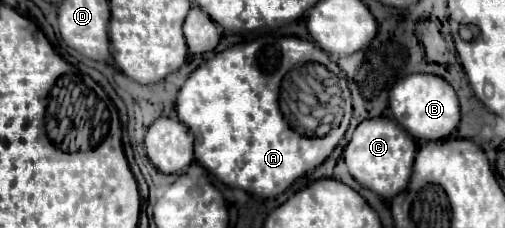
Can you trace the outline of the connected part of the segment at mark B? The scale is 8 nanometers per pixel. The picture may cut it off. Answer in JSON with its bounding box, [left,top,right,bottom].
[390,73,460,141]

